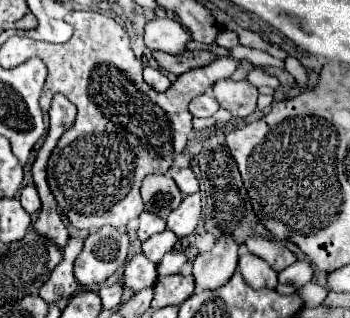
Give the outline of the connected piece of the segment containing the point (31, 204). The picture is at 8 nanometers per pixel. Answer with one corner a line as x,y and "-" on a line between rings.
24,185
20,191
20,203
28,213
36,213
40,209
40,197
34,185

